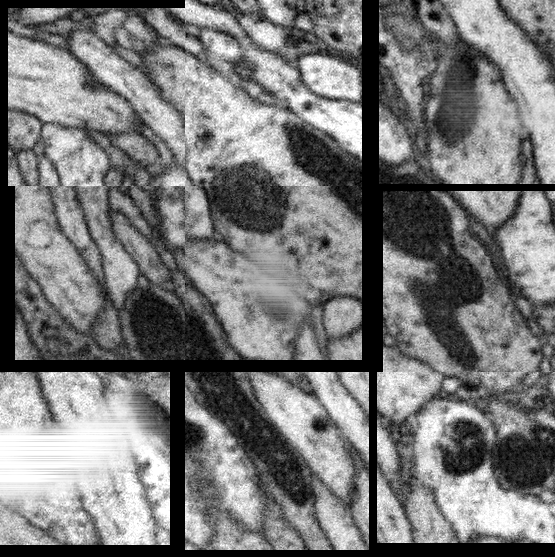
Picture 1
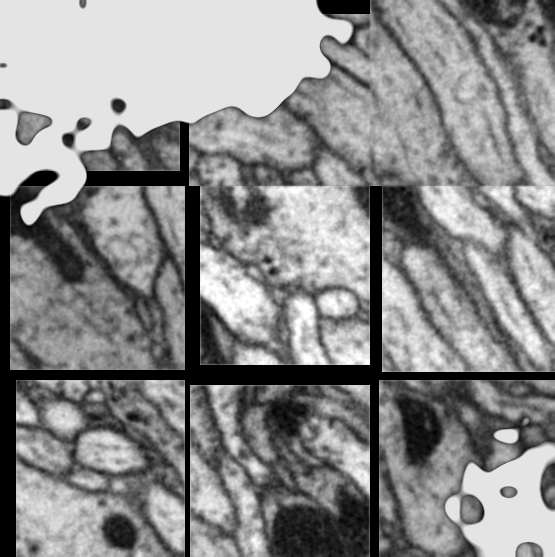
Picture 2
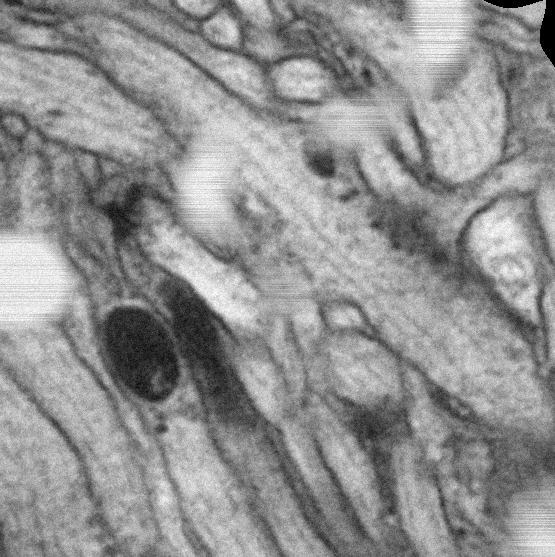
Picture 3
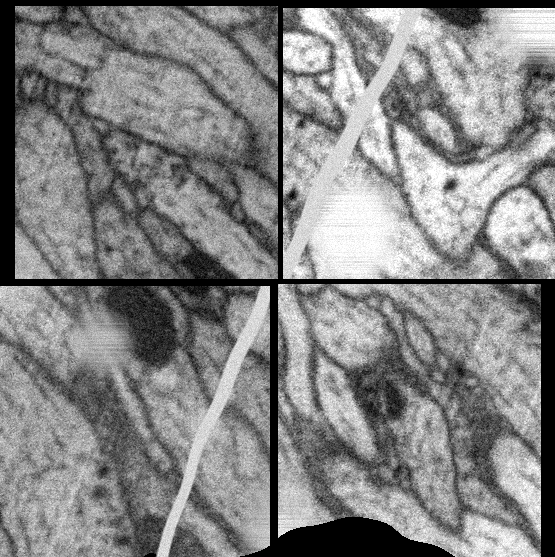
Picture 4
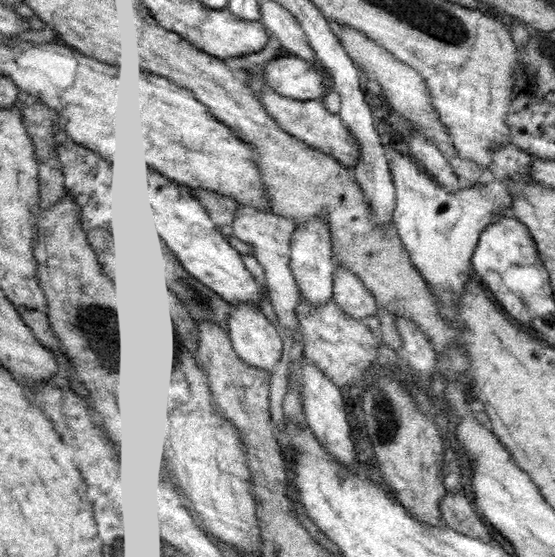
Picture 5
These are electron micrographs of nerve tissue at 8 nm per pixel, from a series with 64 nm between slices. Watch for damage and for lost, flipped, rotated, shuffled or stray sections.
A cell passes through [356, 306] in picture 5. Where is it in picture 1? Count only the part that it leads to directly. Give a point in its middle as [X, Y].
[342, 316]

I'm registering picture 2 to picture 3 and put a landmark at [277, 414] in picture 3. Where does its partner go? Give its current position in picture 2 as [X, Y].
[453, 220]

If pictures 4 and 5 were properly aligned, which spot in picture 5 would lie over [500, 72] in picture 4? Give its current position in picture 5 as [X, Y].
[491, 98]

